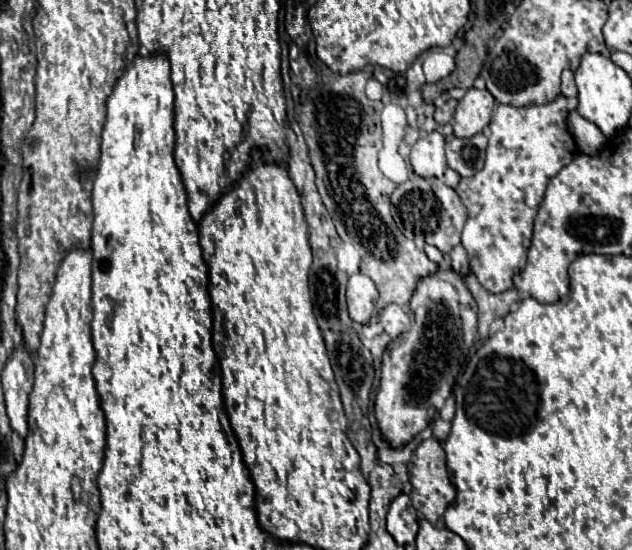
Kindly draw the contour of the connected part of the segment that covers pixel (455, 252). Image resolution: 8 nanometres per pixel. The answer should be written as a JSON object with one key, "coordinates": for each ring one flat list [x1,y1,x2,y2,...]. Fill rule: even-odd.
{"coordinates":[[456,245,450,251,450,259,452,259,452,269,458,271,460,275,464,275,468,271,468,257,466,257,466,249,462,245]]}

